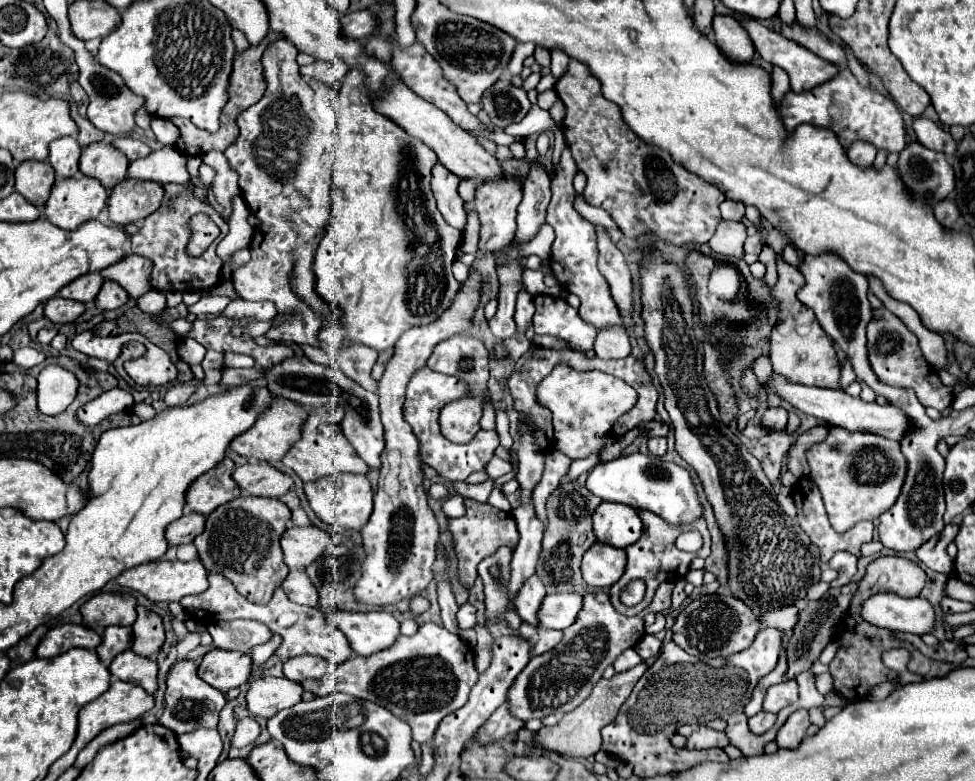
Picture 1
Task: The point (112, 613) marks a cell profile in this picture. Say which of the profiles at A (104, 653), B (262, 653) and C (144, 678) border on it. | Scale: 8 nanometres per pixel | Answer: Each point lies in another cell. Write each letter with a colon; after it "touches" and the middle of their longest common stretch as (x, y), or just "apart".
A: touches (117, 625)
B: apart
C: apart

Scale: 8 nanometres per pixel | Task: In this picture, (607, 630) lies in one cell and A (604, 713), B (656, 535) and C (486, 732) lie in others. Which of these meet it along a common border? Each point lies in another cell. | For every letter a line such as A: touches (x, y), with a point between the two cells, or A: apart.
A: touches (581, 702)
B: touches (641, 610)
C: touches (513, 715)

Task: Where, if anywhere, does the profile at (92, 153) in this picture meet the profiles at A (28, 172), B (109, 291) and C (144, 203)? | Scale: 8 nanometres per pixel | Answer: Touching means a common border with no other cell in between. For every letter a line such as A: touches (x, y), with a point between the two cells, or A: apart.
A: apart
B: apart
C: touches (118, 183)

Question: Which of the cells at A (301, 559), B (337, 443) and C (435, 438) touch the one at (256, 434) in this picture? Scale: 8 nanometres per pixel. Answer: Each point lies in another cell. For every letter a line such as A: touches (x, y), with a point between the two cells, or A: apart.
A: apart
B: touches (297, 440)
C: apart

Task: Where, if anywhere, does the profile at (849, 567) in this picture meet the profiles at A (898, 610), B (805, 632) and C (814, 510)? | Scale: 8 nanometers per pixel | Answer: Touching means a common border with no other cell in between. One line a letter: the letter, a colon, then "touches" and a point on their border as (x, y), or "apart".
A: apart
B: touches (841, 586)
C: touches (842, 550)

